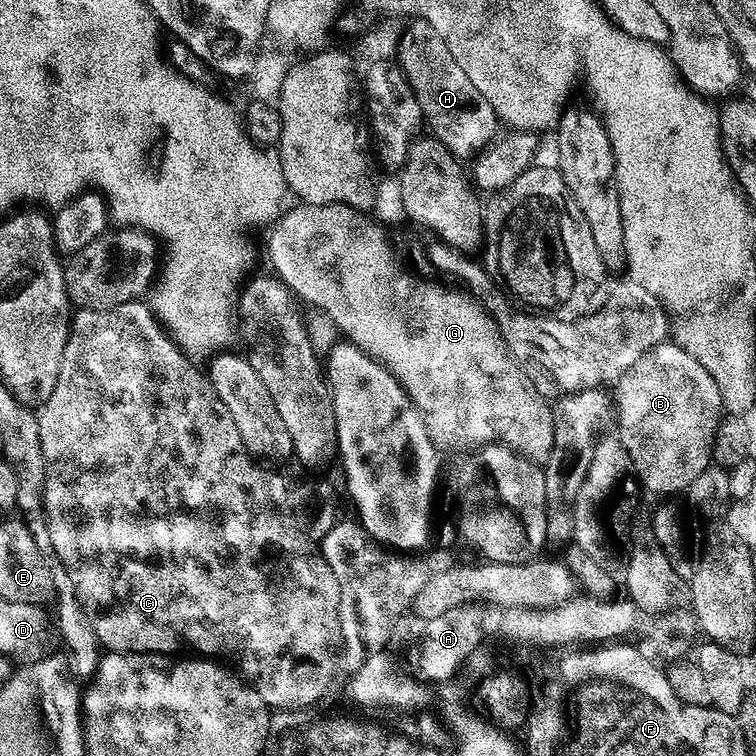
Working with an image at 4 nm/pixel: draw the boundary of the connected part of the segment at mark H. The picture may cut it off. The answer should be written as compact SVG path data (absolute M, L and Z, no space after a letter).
M426 18L416 19L409 19L405 23L409 24L405 26L404 32L402 28L399 33L395 59L418 98L427 131L442 141L453 156L475 157L483 153L497 135L496 112L490 102L486 102L486 98L482 98L482 94L474 90L474 82L470 82L470 77L464 73L462 66L454 62L454 54L450 54L446 42L442 42L442 38L434 34L434 26L430 26Z

